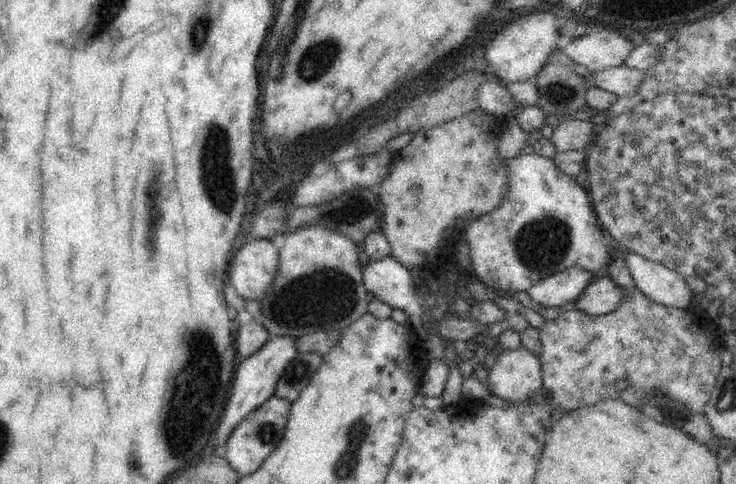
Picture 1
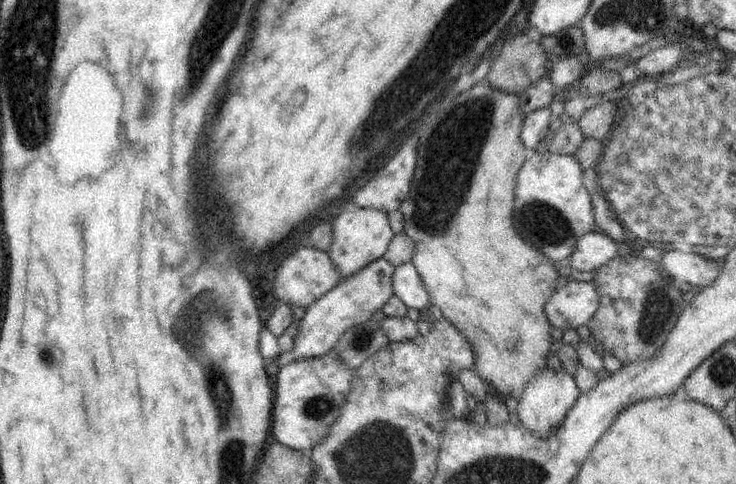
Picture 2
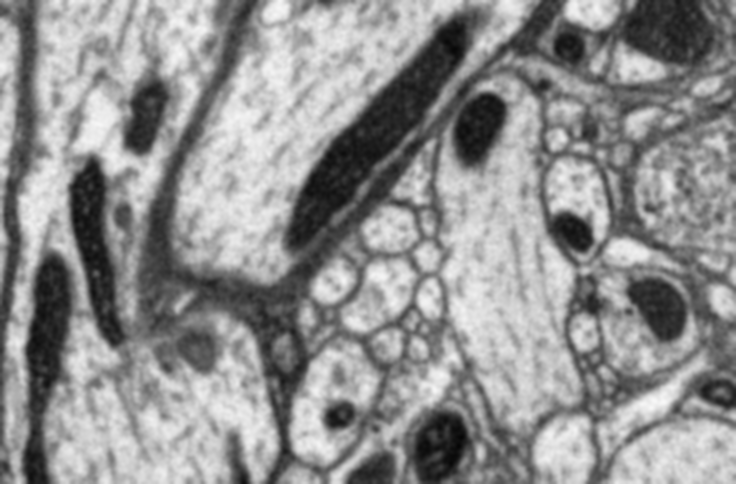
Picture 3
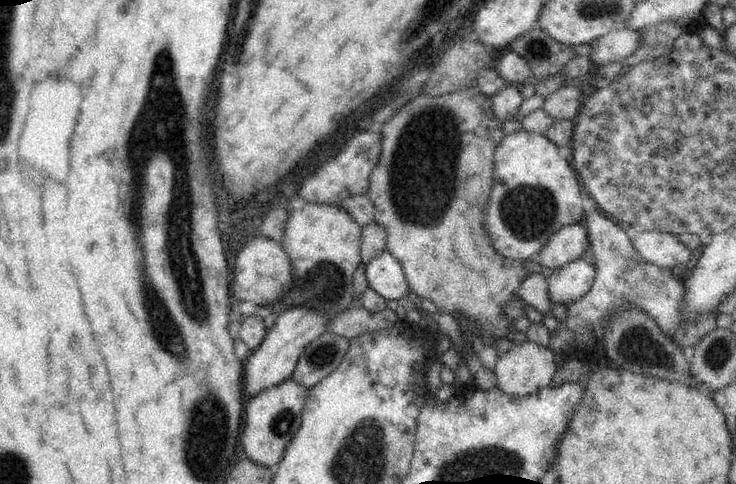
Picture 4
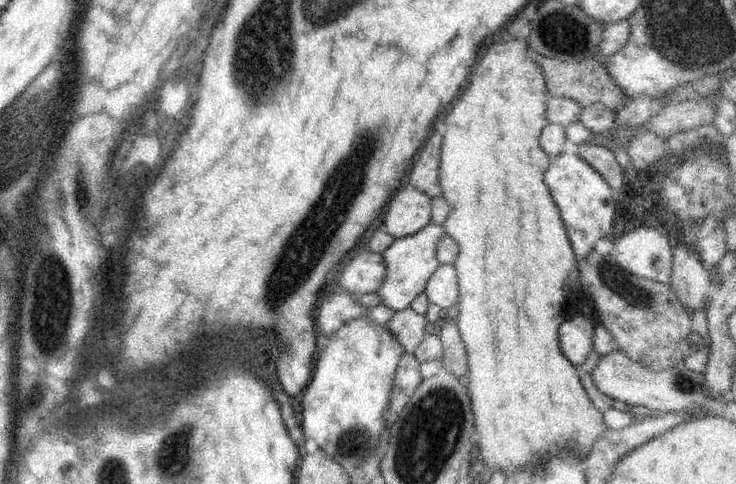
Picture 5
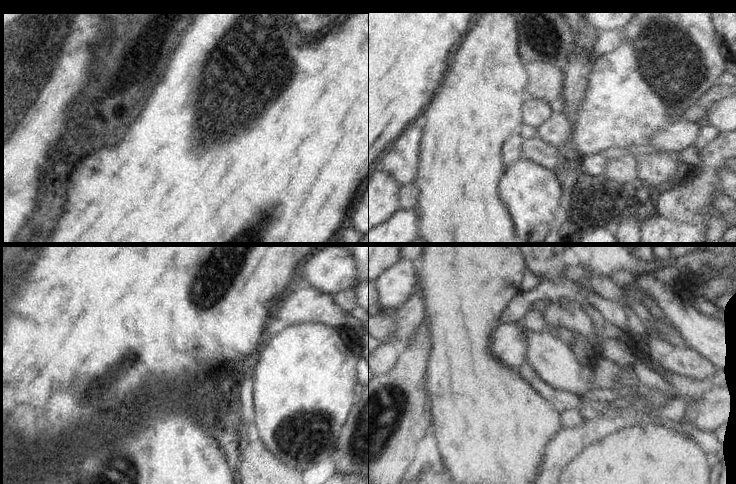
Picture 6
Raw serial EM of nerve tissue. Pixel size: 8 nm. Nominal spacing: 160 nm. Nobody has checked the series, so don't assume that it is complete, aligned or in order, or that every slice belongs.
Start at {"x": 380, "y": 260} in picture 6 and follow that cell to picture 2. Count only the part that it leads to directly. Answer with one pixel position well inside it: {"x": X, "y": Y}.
{"x": 353, "y": 299}

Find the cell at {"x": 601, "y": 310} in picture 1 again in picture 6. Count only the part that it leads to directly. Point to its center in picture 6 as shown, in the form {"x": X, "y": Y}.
{"x": 507, "y": 345}

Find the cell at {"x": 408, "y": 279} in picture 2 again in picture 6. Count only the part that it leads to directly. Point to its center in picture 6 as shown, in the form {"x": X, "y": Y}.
{"x": 395, "y": 285}

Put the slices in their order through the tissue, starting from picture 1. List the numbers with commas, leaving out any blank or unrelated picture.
1, 4, 2, 3, 5, 6

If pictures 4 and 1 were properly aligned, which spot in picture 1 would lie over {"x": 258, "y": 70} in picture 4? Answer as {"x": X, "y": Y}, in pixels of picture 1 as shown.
{"x": 286, "y": 70}

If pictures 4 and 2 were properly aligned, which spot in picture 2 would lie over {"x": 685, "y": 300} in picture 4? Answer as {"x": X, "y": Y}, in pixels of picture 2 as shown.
{"x": 701, "y": 311}

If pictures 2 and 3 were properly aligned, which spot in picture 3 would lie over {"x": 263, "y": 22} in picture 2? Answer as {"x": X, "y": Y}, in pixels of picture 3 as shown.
{"x": 263, "y": 37}

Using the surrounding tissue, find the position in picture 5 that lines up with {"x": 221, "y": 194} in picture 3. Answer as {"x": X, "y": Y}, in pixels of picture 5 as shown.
{"x": 227, "y": 205}

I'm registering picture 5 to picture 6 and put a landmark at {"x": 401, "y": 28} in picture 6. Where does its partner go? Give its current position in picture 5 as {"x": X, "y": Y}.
{"x": 417, "y": 34}

